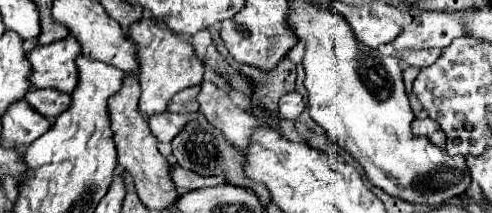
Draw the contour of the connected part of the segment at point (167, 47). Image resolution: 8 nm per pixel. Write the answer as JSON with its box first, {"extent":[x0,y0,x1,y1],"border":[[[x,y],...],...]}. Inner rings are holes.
{"extent":[130,19,204,117],"border":[[[140,19],[130,27],[130,39],[136,45],[136,59],[140,65],[138,79],[142,87],[140,97],[140,113],[150,117],[158,113],[168,111],[168,103],[172,97],[188,87],[200,85],[204,79],[204,67],[202,61],[196,57],[194,47],[186,41],[180,41],[170,29],[166,29],[162,23],[156,23],[154,19]]]}

